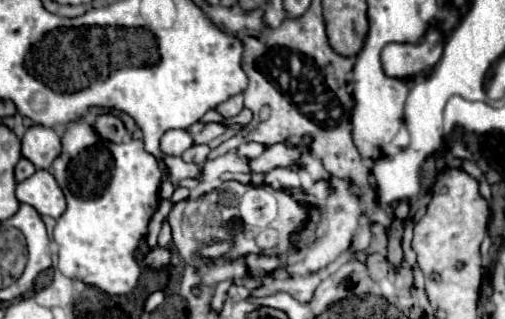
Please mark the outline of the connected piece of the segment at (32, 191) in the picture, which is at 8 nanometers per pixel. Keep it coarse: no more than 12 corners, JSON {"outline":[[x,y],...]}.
{"outline":[[48,171],[16,185],[16,199],[58,219],[66,199]]}

